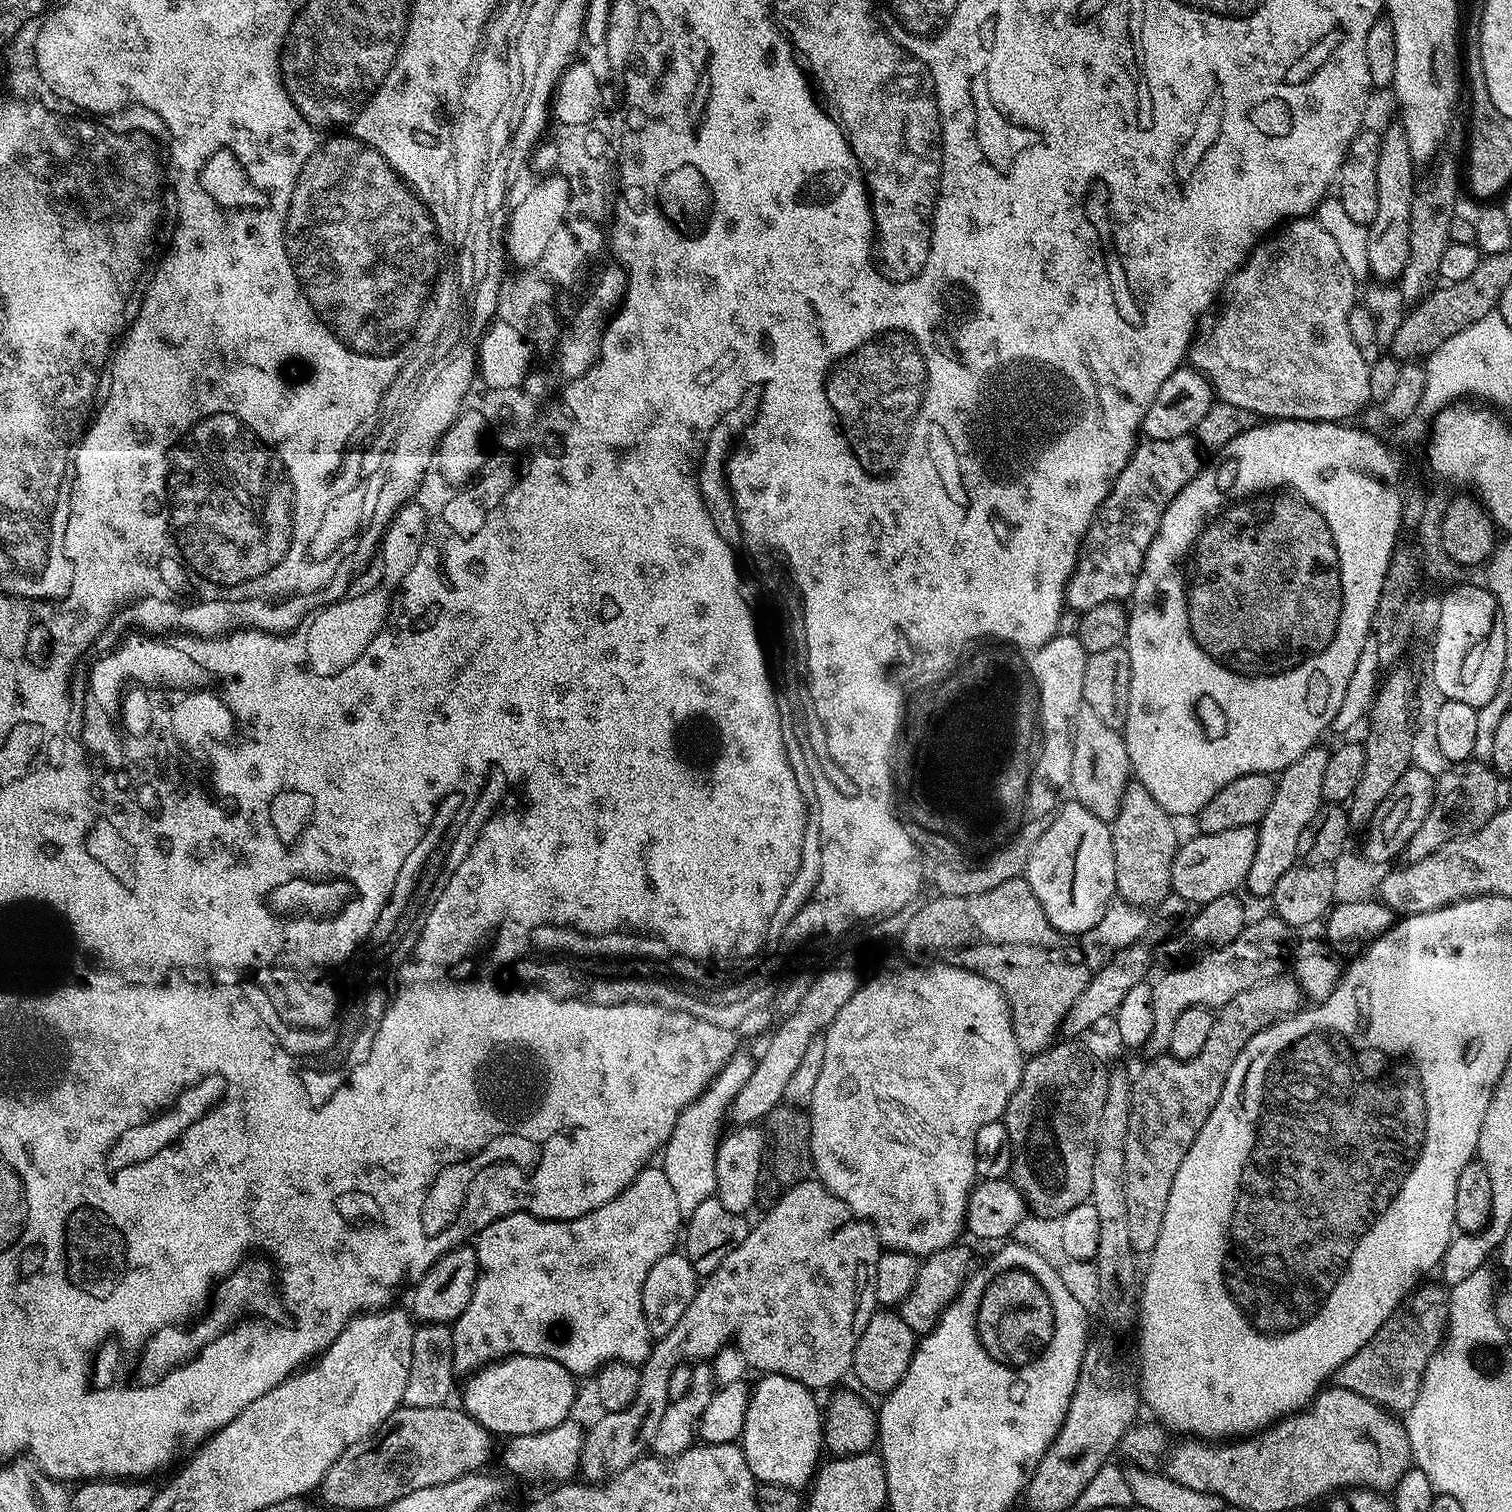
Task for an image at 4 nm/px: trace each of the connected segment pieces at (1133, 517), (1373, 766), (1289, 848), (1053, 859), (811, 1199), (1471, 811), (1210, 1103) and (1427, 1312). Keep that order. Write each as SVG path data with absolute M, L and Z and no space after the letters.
M1191 435L1137 443L1080 543L1080 553L1064 591L1065 605L1073 608L1073 613L1085 612L1111 600L1124 602L1131 597L1166 506L1174 502L1176 495L1201 470L1202 459L1196 450L1198 444Z
M1393 667L1388 672L1389 676L1379 681L1376 697L1372 699L1372 707L1368 709L1368 737L1363 737L1362 740L1366 766L1362 766L1362 778L1358 778L1358 786L1350 801L1350 820L1353 825L1364 826L1371 821L1386 794L1394 790L1398 778L1402 778L1402 774L1406 774L1413 763L1412 703L1416 700L1416 676L1410 669L1400 667Z
M1323 746L1306 750L1302 758L1298 758L1290 767L1279 773L1270 810L1266 810L1256 828L1258 848L1254 850L1254 862L1250 862L1250 871L1244 883L1254 895L1271 897L1282 874L1286 874L1286 870L1290 870L1297 863L1298 838L1302 830L1306 830L1310 818L1318 814L1324 800L1322 778L1326 771L1328 753L1329 749Z
M1065 802L1061 804L1055 815L1048 820L1048 828L1042 834L1042 838L1038 838L1038 842L1032 845L1029 851L1026 879L1030 890L1034 892L1034 898L1038 898L1038 902L1042 906L1046 918L1050 918L1050 926L1054 926L1060 933L1071 938L1079 938L1078 936L1080 935L1080 937L1083 937L1089 933L1094 926L1098 926L1099 920L1106 914L1106 910L1113 903L1114 897L1117 895L1114 876L1114 846L1112 845L1112 830L1109 821L1102 818L1094 818L1094 814L1090 814L1090 810L1086 810L1078 803Z
M805 1178L800 1183L792 1185L791 1188L781 1191L779 1194L781 1195L780 1201L757 1224L753 1223L749 1227L748 1237L737 1248L730 1250L730 1254L726 1254L726 1258L722 1258L718 1270L703 1277L702 1283L697 1287L696 1296L692 1299L692 1304L686 1310L686 1314L682 1314L678 1326L674 1326L674 1330L670 1330L670 1334L666 1334L653 1343L652 1352L648 1355L648 1359L639 1365L640 1381L638 1382L638 1394L634 1398L634 1402L630 1402L630 1406L620 1412L604 1412L601 1415L601 1420L592 1429L589 1427L585 1431L584 1445L580 1451L580 1467L578 1469L579 1475L581 1477L585 1476L583 1477L585 1481L603 1482L610 1480L622 1470L626 1470L626 1466L630 1466L634 1461L645 1455L649 1451L652 1440L656 1437L658 1426L662 1422L662 1414L666 1407L666 1401L670 1396L668 1387L670 1386L672 1372L685 1362L707 1361L729 1342L734 1341L732 1339L736 1339L734 1341L735 1347L745 1356L745 1362L749 1369L754 1370L754 1368L757 1368L757 1373L760 1374L785 1376L813 1390L826 1388L842 1379L844 1375L849 1375L852 1372L852 1359L854 1358L854 1350L858 1346L858 1338L862 1334L862 1330L866 1330L866 1322L870 1322L873 1312L877 1311L878 1308L876 1295L874 1294L874 1270L882 1246L876 1238L876 1231L873 1230L867 1219L853 1216L852 1211L842 1201L834 1198L834 1194L827 1192L824 1185L815 1179Z
M1473 758L1445 769L1441 776L1435 777L1436 793L1430 806L1430 814L1426 814L1426 822L1418 826L1414 838L1410 838L1408 843L1406 856L1409 861L1426 858L1434 854L1434 850L1446 846L1446 842L1459 836L1469 836L1471 832L1486 826L1486 822L1490 822L1490 818L1497 812L1501 803L1501 781L1487 763Z
M1273 975L1270 980L1242 990L1215 1013L1210 1035L1202 1050L1189 1060L1179 1060L1171 1054L1160 1054L1131 1081L1130 1114L1126 1126L1126 1219L1130 1246L1137 1254L1151 1254L1162 1230L1170 1186L1182 1158L1190 1150L1194 1138L1202 1130L1206 1118L1214 1110L1224 1089L1230 1066L1254 1034L1277 1024L1293 1012L1301 1011L1300 985L1291 975Z
M1439 1283L1427 1284L1405 1296L1404 1303L1382 1322L1378 1334L1336 1371L1334 1380L1339 1387L1354 1390L1393 1414L1406 1414L1410 1406L1414 1406L1426 1366L1439 1348L1448 1326L1449 1293Z

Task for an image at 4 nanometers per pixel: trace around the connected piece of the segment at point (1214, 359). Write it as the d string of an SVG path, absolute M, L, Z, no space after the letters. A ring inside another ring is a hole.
M1297 218L1289 220L1279 230L1273 231L1271 235L1260 241L1253 248L1244 265L1224 283L1220 289L1218 303L1211 310L1204 313L1192 337L1188 350L1187 359L1191 367L1200 372L1201 375L1212 385L1212 390L1217 401L1240 406L1245 410L1252 411L1257 418L1275 418L1277 420L1331 420L1333 422L1348 422L1359 417L1370 404L1370 374L1368 366L1369 357L1357 346L1354 338L1350 338L1350 310L1358 302L1358 281L1351 276L1346 261L1329 231L1324 230L1316 218Z

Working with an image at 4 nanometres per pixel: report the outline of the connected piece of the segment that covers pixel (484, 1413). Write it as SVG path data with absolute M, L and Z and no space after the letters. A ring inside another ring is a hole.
M509 1356L507 1360L485 1364L483 1368L471 1373L465 1380L468 1381L464 1384L463 1411L500 1438L550 1430L573 1415L572 1403L576 1400L577 1377L568 1372L566 1366L562 1366L550 1358Z

